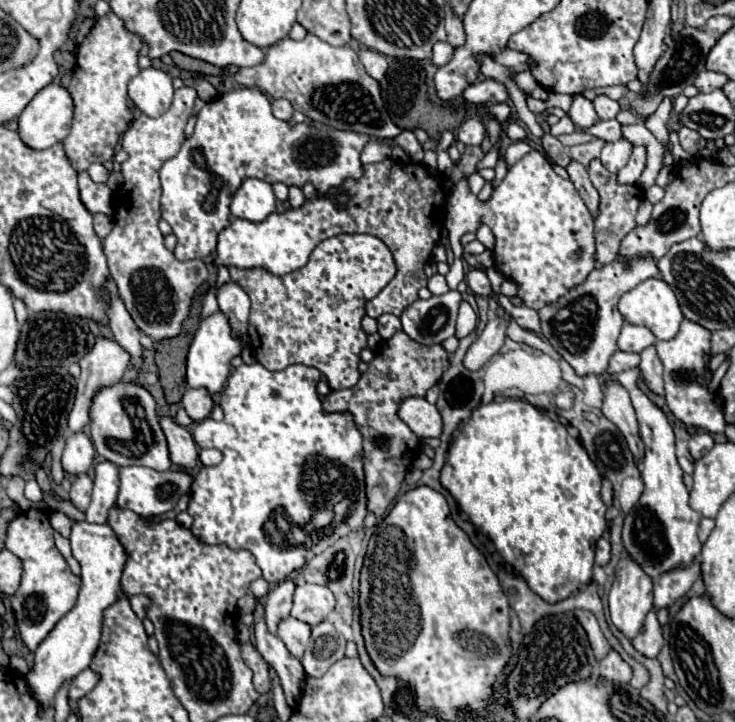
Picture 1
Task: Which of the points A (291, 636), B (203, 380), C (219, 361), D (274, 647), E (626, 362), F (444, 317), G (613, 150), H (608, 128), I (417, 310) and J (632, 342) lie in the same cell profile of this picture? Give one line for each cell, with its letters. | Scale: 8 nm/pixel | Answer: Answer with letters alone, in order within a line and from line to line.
A
B C
D
E
F I
G
H
J

